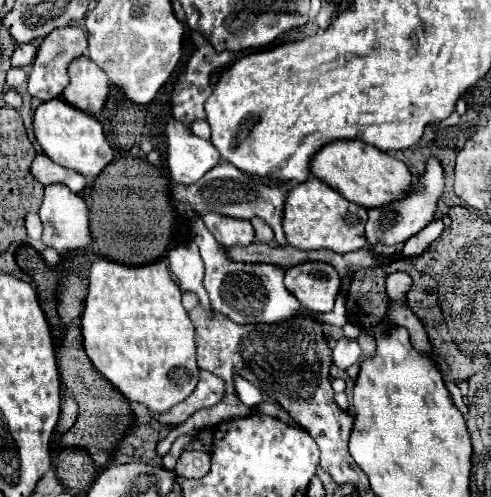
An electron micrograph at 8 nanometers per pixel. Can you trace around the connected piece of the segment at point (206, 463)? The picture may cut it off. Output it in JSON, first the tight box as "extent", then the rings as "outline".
{"extent":[174,450,210,478],"outline":[[[184,450],[174,472],[184,478],[202,478],[204,474],[208,474],[208,470],[210,470],[210,456],[206,452]]]}

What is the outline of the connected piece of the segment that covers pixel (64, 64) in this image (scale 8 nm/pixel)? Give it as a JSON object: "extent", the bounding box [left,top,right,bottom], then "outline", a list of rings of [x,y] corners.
{"extent":[28,26,88,102],"outline":[[[80,26],[54,28],[38,46],[36,58],[34,58],[30,74],[28,74],[28,94],[42,100],[42,102],[58,98],[62,94],[62,90],[66,88],[66,84],[70,84],[70,78],[68,78],[70,62],[76,60],[78,56],[86,54],[86,48],[88,48],[86,34]]]}

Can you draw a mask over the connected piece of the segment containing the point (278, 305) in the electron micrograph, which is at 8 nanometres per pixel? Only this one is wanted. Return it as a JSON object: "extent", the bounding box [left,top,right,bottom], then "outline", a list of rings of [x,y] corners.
{"extent":[191,215,346,326],"outline":[[[196,215],[191,219],[194,232],[194,242],[200,246],[200,256],[204,260],[204,280],[202,286],[206,288],[210,296],[212,310],[228,316],[236,324],[280,324],[286,322],[294,316],[310,316],[318,320],[320,324],[332,324],[332,326],[344,326],[346,324],[346,312],[344,312],[344,302],[346,302],[346,288],[338,294],[336,304],[332,312],[318,314],[302,308],[298,300],[284,288],[282,284],[282,268],[272,266],[272,264],[262,264],[262,262],[234,262],[230,260],[220,244],[214,240],[214,236],[208,232],[203,220]]]}

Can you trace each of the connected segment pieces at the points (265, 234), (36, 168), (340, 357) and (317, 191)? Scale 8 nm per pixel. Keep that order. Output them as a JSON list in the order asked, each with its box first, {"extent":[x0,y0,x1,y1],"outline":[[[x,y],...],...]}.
[{"extent":[250,218,274,242],"outline":[[[254,218],[254,220],[250,220],[252,222],[252,226],[254,226],[254,236],[256,236],[256,240],[258,242],[272,242],[274,240],[274,232],[272,232],[272,228],[264,222],[264,220],[258,220],[258,218]]]},{"extent":[30,154,86,192],"outline":[[[38,154],[32,160],[30,174],[44,186],[48,186],[48,184],[66,184],[72,192],[80,192],[86,186],[86,178],[82,174],[54,164],[46,154]]]},{"extent":[332,338,360,370],"outline":[[[342,338],[336,342],[334,350],[332,350],[332,360],[338,368],[346,370],[350,368],[360,356],[360,346],[356,340],[348,340],[348,338]]]},{"extent":[282,178,366,254],"outline":[[[310,178],[306,184],[296,184],[286,194],[286,204],[282,210],[282,228],[288,244],[298,250],[328,248],[338,254],[360,250],[366,244],[364,224],[366,208],[344,200],[336,190],[330,190],[328,184],[320,182],[318,178]]]}]

